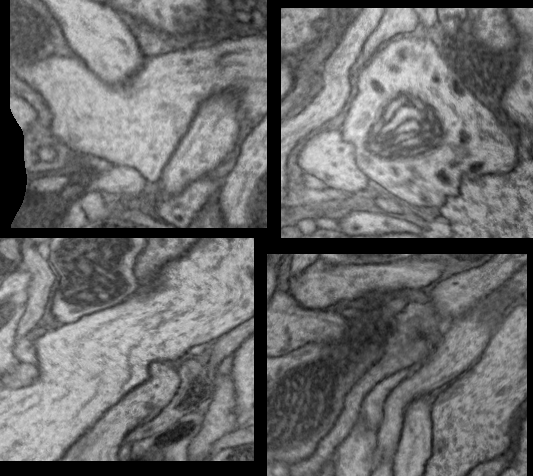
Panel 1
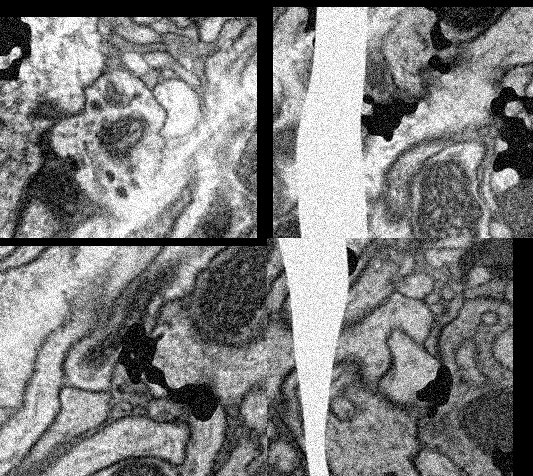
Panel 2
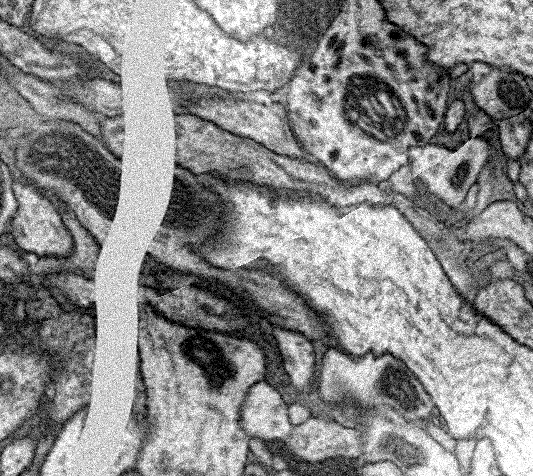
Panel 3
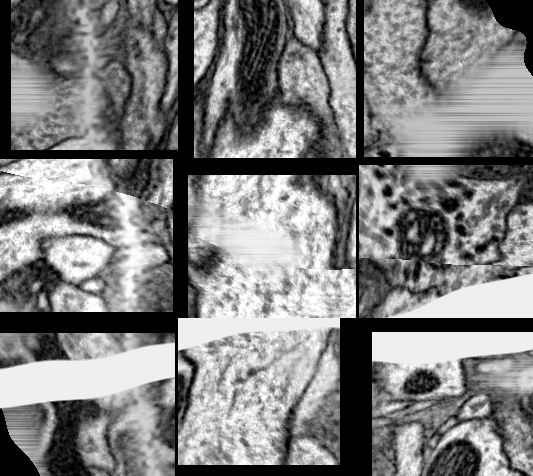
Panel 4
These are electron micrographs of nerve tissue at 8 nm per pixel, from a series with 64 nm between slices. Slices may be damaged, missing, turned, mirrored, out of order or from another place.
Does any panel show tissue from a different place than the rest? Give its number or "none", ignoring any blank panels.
none

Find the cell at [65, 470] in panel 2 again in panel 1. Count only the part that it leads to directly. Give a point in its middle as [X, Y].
[319, 285]

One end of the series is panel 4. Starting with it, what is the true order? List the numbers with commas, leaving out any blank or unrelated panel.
4, 3, 1, 2

